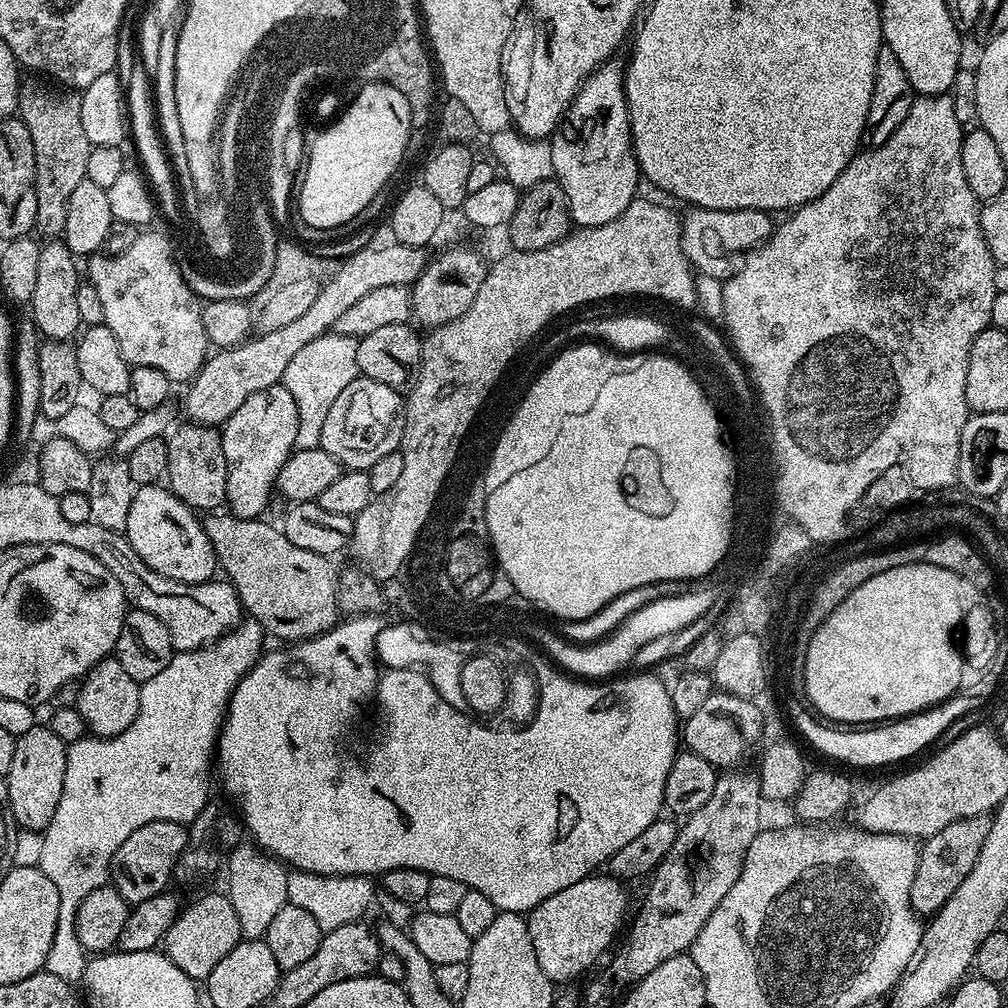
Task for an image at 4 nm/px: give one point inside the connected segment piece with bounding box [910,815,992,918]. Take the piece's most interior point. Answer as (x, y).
(943, 860)

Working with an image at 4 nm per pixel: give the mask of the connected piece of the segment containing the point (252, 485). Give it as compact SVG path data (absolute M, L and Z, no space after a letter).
M283 383L275 384L274 386L270 386L266 390L258 390L258 394L250 394L250 398L246 398L246 402L242 402L242 406L238 406L238 410L234 410L234 414L230 414L230 418L225 420L222 425L222 431L220 432L222 451L225 455L226 460L226 508L227 511L231 512L232 515L237 516L238 518L246 518L247 520L255 520L257 518L263 517L265 515L264 511L268 508L268 503L272 500L272 492L274 496L274 489L276 488L276 479L278 478L278 474L282 470L282 466L287 462L289 458L291 458L294 449L296 448L296 439L298 438L298 406L294 403L294 394L290 394L290 390L286 390L283 386Z

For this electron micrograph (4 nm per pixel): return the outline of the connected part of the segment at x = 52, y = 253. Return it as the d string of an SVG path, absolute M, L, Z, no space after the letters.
M52 238L40 244L38 254L38 279L30 301L30 318L36 324L37 333L49 340L71 341L81 331L78 318L78 286L82 283L82 272L76 269L77 257L64 245L63 239Z

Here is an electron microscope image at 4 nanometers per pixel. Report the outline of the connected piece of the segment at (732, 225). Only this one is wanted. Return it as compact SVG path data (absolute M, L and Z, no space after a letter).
M692 208L683 213L680 225L680 237L688 263L700 276L709 276L711 280L721 282L728 279L734 271L734 263L728 255L731 252L747 254L759 244L763 244L772 235L771 215L758 210L710 210Z

